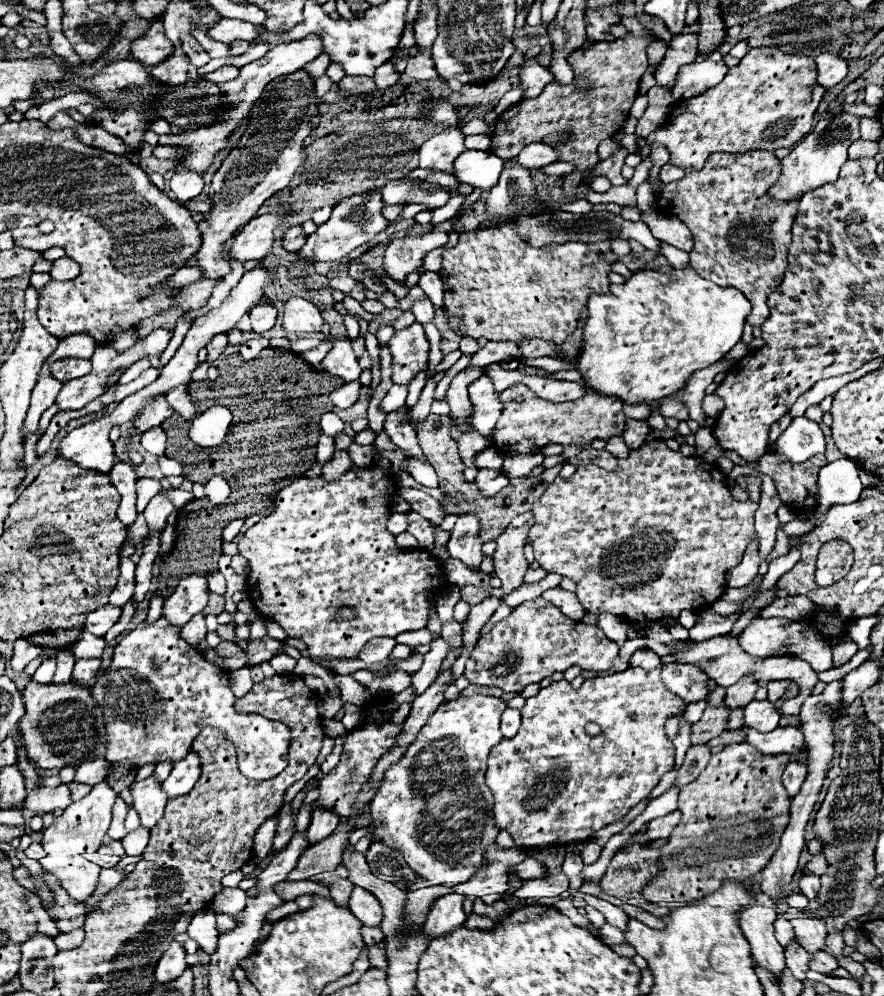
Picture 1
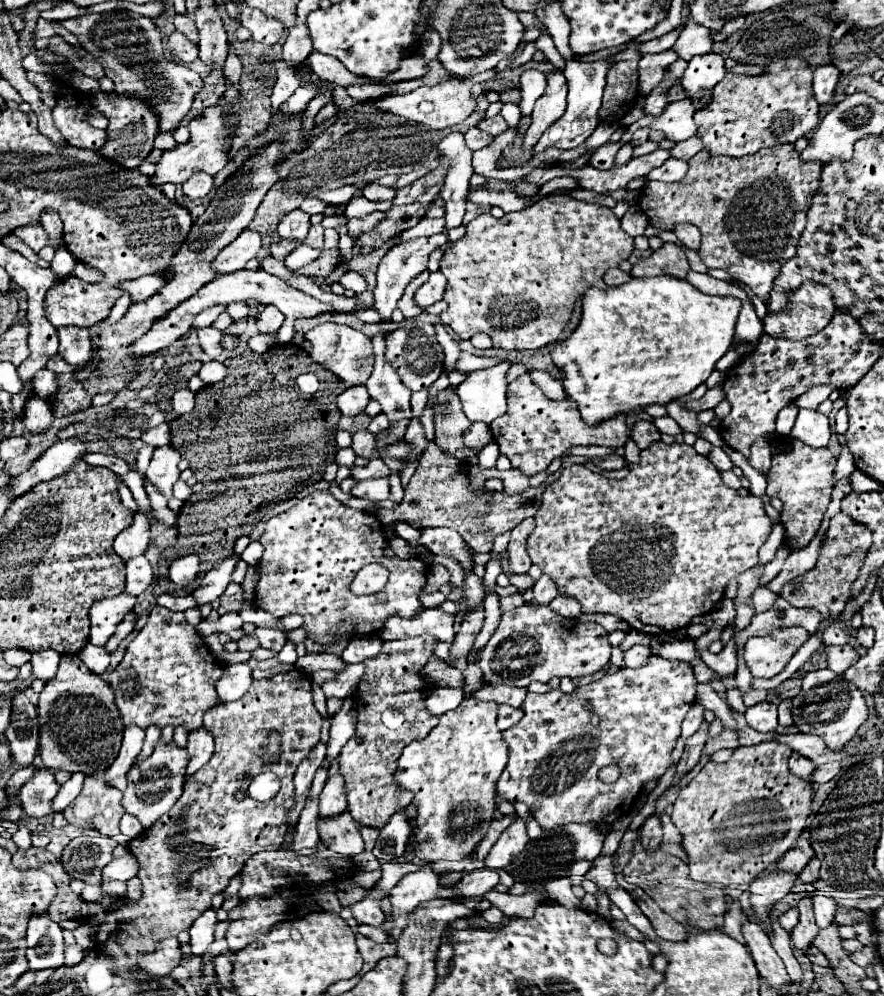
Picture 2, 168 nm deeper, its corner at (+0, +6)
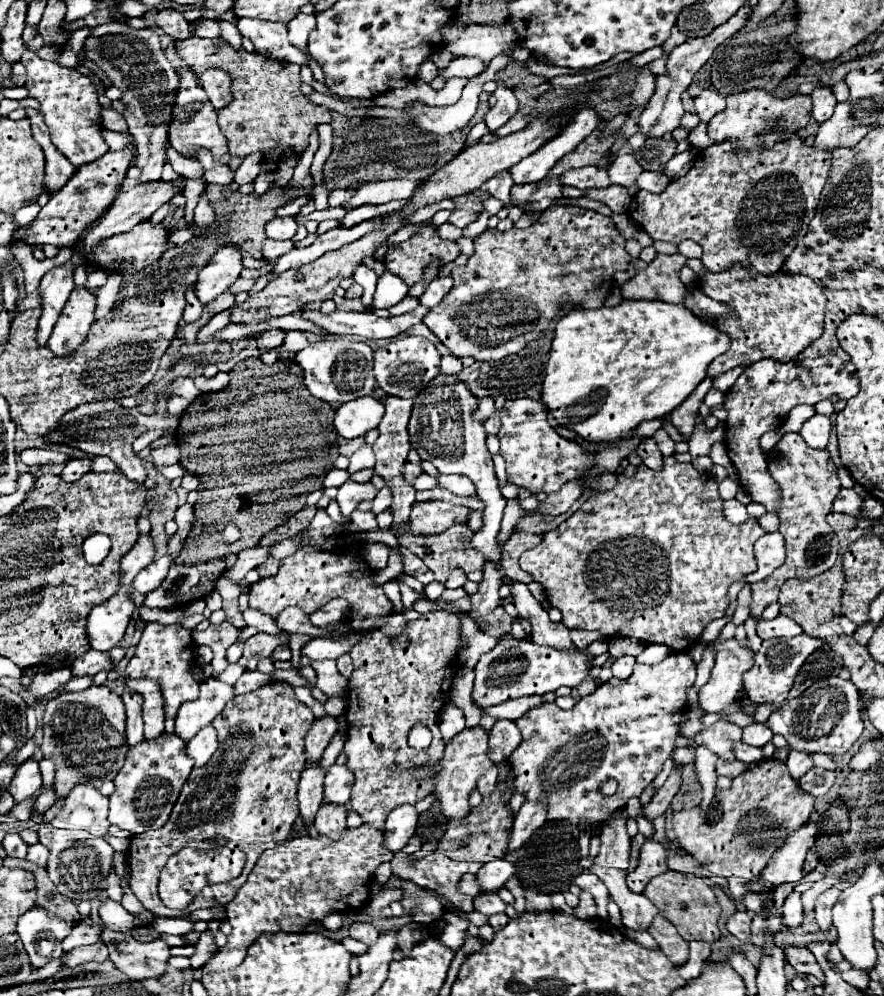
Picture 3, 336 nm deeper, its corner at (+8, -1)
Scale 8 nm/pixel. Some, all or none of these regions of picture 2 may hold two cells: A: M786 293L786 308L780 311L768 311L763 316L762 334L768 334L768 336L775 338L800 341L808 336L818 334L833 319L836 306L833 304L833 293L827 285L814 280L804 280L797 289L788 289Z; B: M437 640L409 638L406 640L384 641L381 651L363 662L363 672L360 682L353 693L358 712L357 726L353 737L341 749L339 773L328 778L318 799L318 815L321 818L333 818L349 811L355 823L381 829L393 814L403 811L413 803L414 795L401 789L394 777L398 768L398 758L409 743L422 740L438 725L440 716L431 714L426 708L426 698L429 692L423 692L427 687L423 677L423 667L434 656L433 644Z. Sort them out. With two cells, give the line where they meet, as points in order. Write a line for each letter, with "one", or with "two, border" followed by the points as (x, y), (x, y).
A: one
B: two, border (339, 772), (345, 784), (345, 799), (348, 810)

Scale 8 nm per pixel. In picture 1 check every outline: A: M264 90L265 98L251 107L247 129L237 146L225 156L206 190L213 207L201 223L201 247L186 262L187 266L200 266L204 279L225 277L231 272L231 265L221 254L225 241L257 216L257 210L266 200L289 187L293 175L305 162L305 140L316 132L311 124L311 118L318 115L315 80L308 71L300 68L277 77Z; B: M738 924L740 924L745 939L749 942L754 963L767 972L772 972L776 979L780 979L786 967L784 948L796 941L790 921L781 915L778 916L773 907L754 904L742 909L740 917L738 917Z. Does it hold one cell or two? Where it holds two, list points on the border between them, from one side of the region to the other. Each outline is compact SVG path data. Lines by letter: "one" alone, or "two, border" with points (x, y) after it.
A: one
B: two, border (778, 916), (773, 922), (773, 929), (776, 941), (783, 948)

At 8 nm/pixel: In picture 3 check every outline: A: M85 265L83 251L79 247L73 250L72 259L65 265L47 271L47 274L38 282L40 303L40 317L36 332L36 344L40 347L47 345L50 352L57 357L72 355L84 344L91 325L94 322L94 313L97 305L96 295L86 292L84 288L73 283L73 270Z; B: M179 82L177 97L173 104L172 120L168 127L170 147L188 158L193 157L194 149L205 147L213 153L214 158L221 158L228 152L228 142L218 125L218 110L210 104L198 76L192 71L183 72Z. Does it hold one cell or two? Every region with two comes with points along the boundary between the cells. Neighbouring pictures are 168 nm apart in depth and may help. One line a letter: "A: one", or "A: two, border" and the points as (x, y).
A: two, border (76, 286), (70, 292), (64, 307), (52, 326), (46, 341), (47, 344)
B: one

